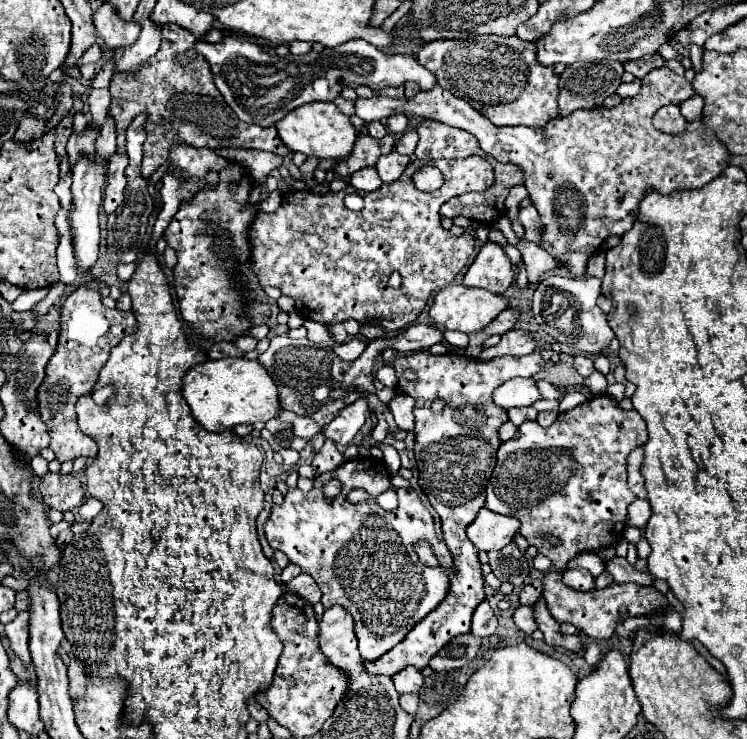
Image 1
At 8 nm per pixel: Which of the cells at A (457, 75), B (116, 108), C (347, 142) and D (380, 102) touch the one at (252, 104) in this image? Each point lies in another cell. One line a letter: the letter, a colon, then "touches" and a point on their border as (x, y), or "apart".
A: touches (428, 70)
B: touches (234, 111)
C: touches (300, 106)
D: touches (428, 88)

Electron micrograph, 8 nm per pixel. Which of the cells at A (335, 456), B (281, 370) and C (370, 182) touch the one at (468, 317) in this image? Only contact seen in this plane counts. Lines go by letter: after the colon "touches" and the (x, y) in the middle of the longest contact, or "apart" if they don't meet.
A: apart
B: touches (437, 326)
C: apart

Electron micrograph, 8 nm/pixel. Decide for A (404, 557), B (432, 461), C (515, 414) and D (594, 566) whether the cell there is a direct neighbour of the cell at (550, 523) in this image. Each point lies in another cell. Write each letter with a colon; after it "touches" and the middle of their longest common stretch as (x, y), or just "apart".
A: apart
B: touches (491, 474)
C: touches (525, 421)
D: touches (580, 553)

